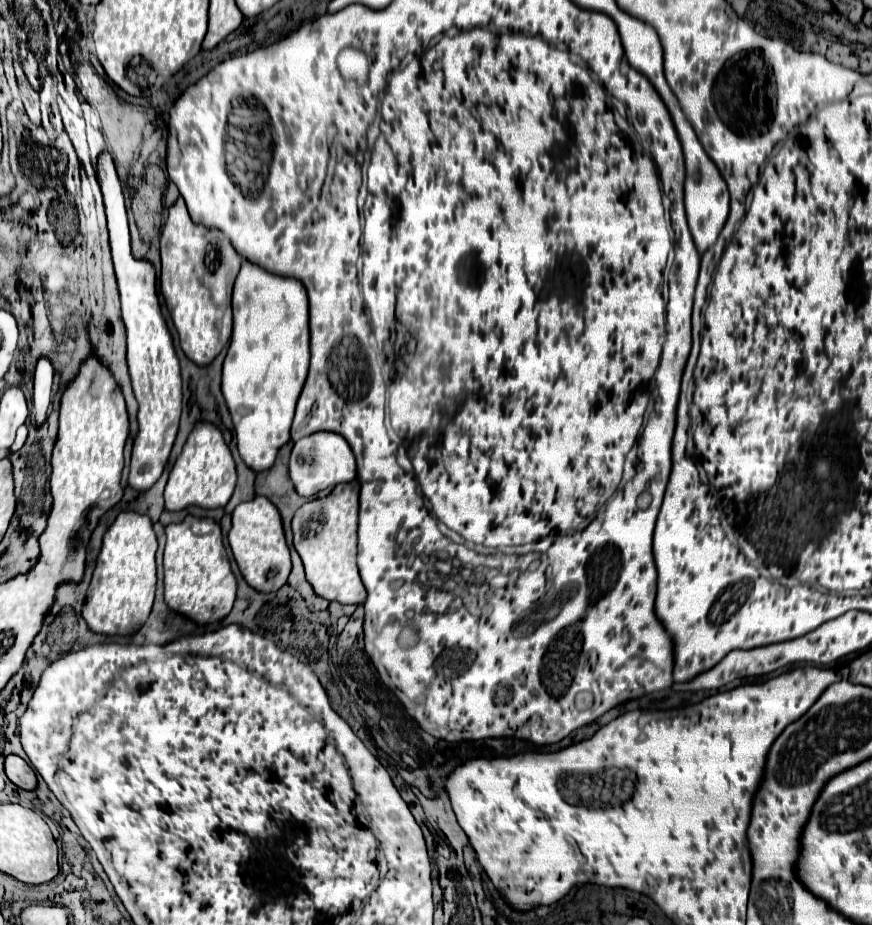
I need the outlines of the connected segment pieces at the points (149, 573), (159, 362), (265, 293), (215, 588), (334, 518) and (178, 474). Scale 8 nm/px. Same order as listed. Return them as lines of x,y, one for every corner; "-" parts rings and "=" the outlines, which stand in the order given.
122,512
104,534
104,544
82,608
82,618
96,634
128,636
146,622
156,592
156,534
144,514
=
132,260
116,262
116,278
122,298
122,316
128,332
128,368
132,388
138,400
138,434
134,438
128,484
134,490
148,490
160,478
164,464
170,456
172,444
178,434
178,422
182,412
182,386
180,366
172,346
170,332
162,318
156,294
156,272
150,262
=
244,260
232,308
234,332
224,360
222,394
232,414
240,458
254,472
262,472
274,464
278,450
290,440
296,400
308,374
308,296
300,280
270,274
=
186,516
180,524
168,524
164,548
164,602
168,608
202,626
220,622
232,610
234,598
236,578
226,558
220,526
194,516
=
358,480
338,484
322,504
322,530
306,540
294,540
294,548
304,562
306,580
312,584
314,592
328,602
336,600
340,604
362,604
366,600
366,588
360,580
356,566
356,528
358,528
=
202,422
190,432
182,454
178,456
170,472
168,484
164,488
164,504
166,510
170,512
184,510
186,506
224,508
234,492
234,486
236,486
236,468
230,448
226,446
222,432
216,426

